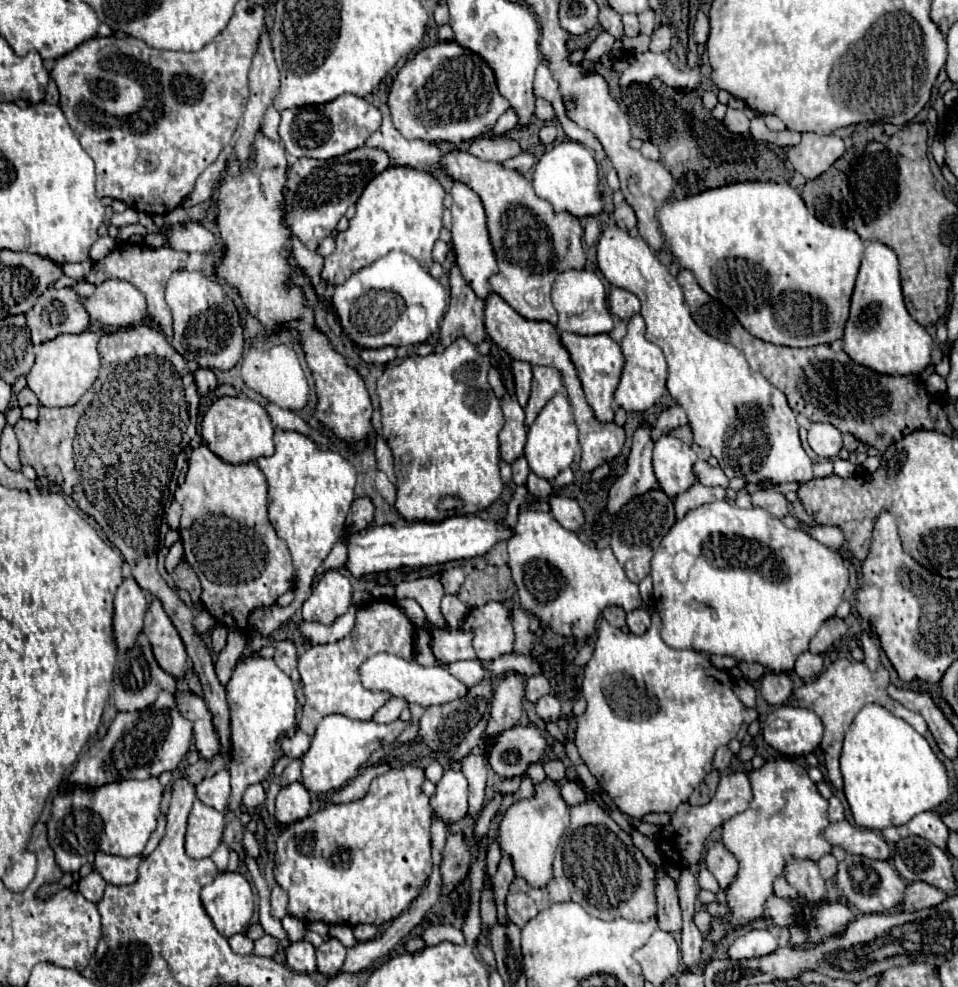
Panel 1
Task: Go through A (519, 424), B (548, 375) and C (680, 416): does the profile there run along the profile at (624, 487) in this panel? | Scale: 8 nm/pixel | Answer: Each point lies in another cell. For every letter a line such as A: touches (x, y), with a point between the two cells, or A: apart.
A: apart
B: apart
C: touches (650, 434)

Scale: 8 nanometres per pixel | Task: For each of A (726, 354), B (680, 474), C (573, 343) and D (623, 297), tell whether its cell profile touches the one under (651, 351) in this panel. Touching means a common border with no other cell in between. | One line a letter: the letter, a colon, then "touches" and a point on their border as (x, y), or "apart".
A: touches (659, 347)
B: apart
C: touches (620, 375)
D: touches (632, 315)

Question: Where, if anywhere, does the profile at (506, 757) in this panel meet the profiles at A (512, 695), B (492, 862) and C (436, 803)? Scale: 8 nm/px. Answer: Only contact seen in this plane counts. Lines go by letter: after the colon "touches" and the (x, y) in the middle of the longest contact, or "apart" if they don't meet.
A: touches (504, 730)
B: apart
C: apart

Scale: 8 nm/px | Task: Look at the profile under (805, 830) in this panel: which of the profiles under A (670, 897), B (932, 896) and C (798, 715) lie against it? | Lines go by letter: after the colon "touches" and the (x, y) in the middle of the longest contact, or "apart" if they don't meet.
A: apart
B: apart
C: touches (786, 756)

